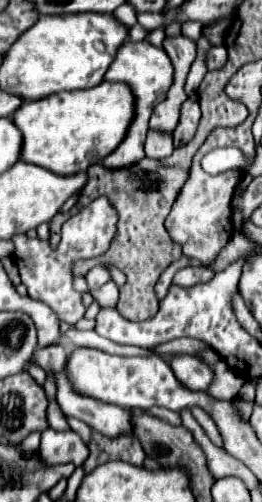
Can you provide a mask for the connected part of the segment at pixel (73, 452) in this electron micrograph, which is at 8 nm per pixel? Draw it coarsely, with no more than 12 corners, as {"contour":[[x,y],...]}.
{"contour":[[43,431],[39,459],[45,467],[75,463],[89,449],[75,431]]}

